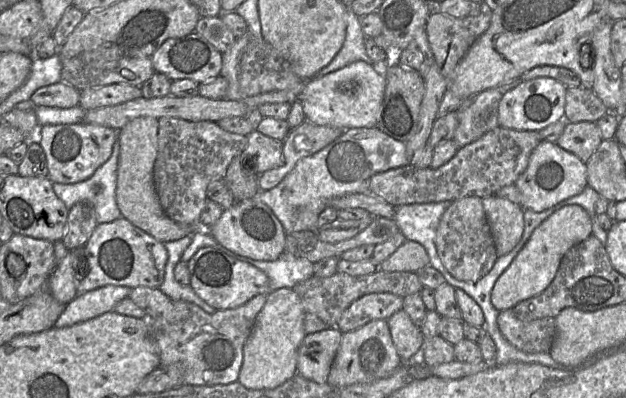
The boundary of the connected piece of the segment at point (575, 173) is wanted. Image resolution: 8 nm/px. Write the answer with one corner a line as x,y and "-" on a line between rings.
542,141
530,155
526,170
514,183
521,193
521,207
542,212
556,204
580,194
587,186
587,167
574,154
556,143

